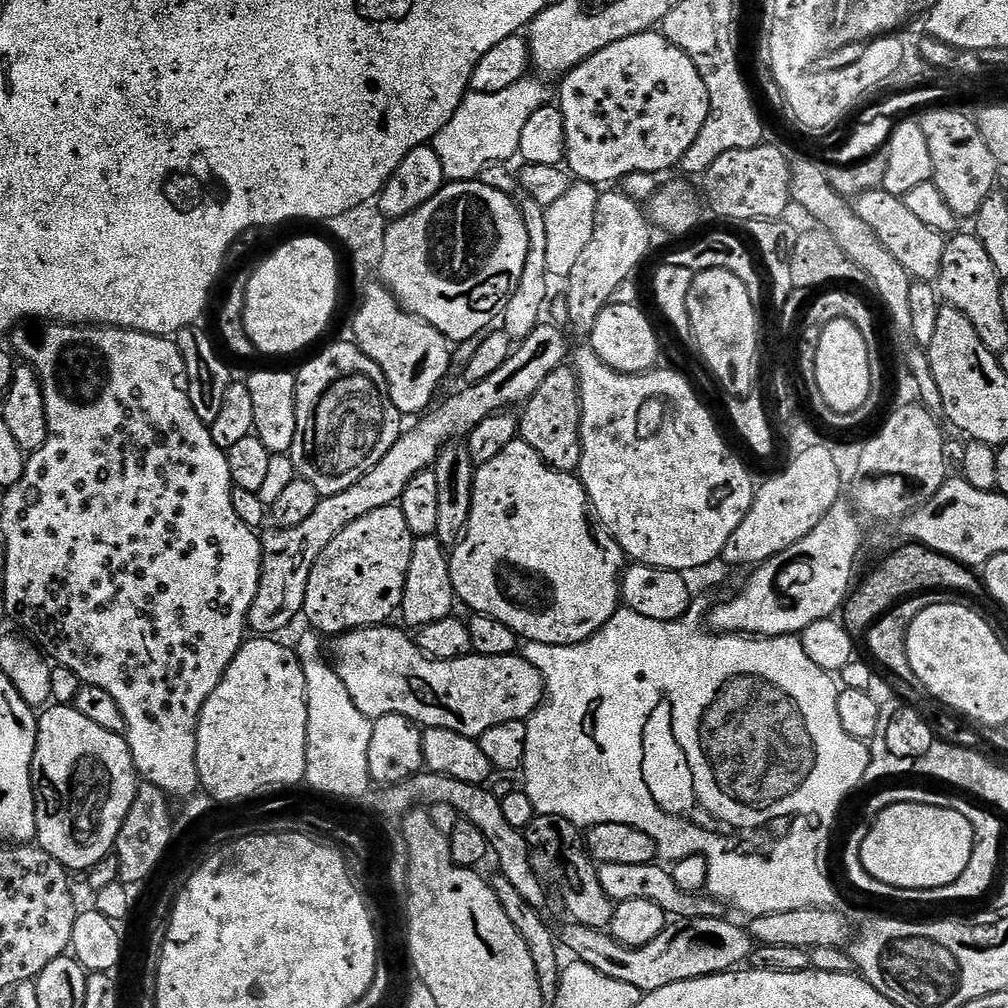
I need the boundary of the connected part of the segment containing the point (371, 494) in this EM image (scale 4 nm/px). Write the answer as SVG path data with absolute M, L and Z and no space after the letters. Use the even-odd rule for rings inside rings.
M541 323L525 340L519 341L512 355L502 362L500 369L490 374L490 378L482 378L482 382L477 384L469 383L460 394L441 399L440 408L433 407L427 414L421 415L409 432L408 429L401 431L398 442L394 442L394 446L382 454L382 462L378 462L378 466L362 474L354 486L333 496L323 497L318 502L318 510L314 510L314 514L310 514L302 526L277 528L263 533L264 562L260 565L258 594L248 615L248 627L257 637L275 637L280 634L276 632L282 631L295 616L299 617L303 613L306 586L310 570L314 570L314 562L318 562L322 550L326 550L326 546L330 546L330 542L334 542L334 538L342 534L350 522L370 514L370 510L382 510L382 506L396 504L410 478L431 469L444 445L467 437L474 426L481 424L488 416L511 409L511 404L523 405L532 397L534 390L546 382L546 374L569 359L570 347L564 341L563 334L555 328L557 325L552 324Z

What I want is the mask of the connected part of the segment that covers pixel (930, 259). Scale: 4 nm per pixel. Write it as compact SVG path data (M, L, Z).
M883 190L861 192L855 197L854 207L858 218L862 218L866 226L870 226L878 242L882 242L882 246L886 246L886 250L890 250L890 254L894 254L894 258L898 258L902 266L906 266L913 281L932 282L939 277L940 259L946 243L945 233L930 230L930 226L925 226L906 207L906 202L901 197Z

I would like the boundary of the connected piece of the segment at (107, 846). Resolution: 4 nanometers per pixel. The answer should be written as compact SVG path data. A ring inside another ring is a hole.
M53 703L39 713L36 721L36 749L32 759L32 789L34 790L34 802L36 803L36 840L39 847L44 848L59 864L63 864L69 873L87 873L99 860L106 858L115 849L116 839L122 830L122 822L126 822L126 814L130 814L130 806L134 806L137 787L136 767L128 749L128 741L124 736L114 734L110 730L102 730L102 726L90 722L90 718L78 714L78 710L72 704Z

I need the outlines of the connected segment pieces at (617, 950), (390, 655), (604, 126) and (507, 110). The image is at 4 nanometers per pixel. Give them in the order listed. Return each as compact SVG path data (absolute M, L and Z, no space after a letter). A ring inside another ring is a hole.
M724 916L677 919L669 923L658 938L637 948L622 946L622 942L615 940L607 931L590 926L564 928L558 932L558 940L564 948L568 947L569 957L581 960L586 966L594 966L594 970L598 970L598 974L606 974L606 978L614 978L626 986L634 986L641 994L647 994L674 982L739 969L743 965L740 963L751 957L754 941L747 927L740 925L739 928L728 919Z
M377 626L375 628L356 628L352 632L341 632L335 637L330 644L330 659L333 668L335 668L338 678L342 678L342 682L346 685L346 691L350 693L350 698L354 698L354 706L358 706L358 710L362 710L362 714L366 714L368 719L373 721L390 714L398 714L404 716L407 720L411 720L417 726L424 728L441 728L442 730L454 730L454 734L462 734L479 738L486 730L490 730L490 726L502 726L502 722L514 722L515 720L527 721L528 717L536 713L537 708L544 703L546 697L544 694L544 680L540 676L540 672L535 668L529 660L525 660L523 655L513 654L503 656L502 658L490 658L489 656L463 656L457 660L431 660L429 656L420 653L420 647L416 644L415 639L407 631L399 632L393 626Z
M656 30L622 38L622 42L610 42L606 50L598 50L598 54L567 72L559 84L558 107L564 119L567 171L577 181L597 186L615 185L612 184L615 180L635 172L675 169L686 150L694 146L694 138L698 138L710 114L710 94L706 82L702 82L702 74L698 74L694 62L690 62L684 51Z
M540 78L532 79L514 82L514 86L498 90L498 94L469 91L464 97L454 118L446 122L434 141L438 158L442 158L442 170L449 181L475 180L487 164L508 160L519 153L526 121L534 115L534 110L549 103L548 88L544 85L547 83Z

